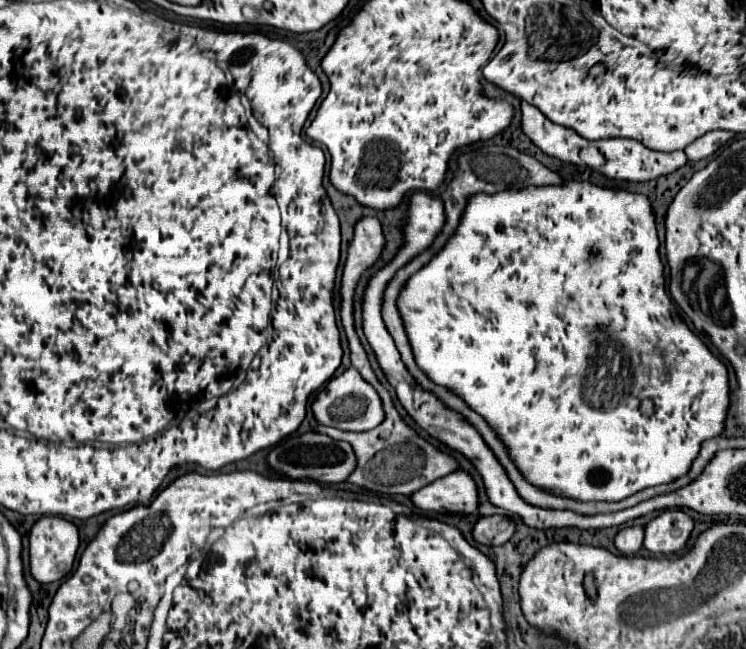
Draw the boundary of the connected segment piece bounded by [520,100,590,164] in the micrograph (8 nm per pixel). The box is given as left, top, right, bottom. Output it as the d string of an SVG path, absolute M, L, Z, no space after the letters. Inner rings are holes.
M520 100L520 110L522 110L522 132L548 156L560 158L564 162L580 164L578 152L588 140L572 132L570 128L564 128L560 124L550 122L536 106Z

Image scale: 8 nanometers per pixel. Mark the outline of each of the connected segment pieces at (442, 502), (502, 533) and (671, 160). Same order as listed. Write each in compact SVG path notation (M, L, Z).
M456 470L432 484L420 488L410 496L412 504L426 512L452 512L452 514L472 514L478 508L476 484L468 472Z
M482 516L474 528L472 538L484 546L500 546L508 542L514 534L514 522L504 516Z
M606 138L606 140L598 140L594 144L602 152L602 156L606 158L606 164L600 168L600 172L604 176L616 178L616 180L646 182L646 180L654 180L658 176L670 174L670 172L674 172L674 170L678 170L680 166L686 164L684 150L676 150L676 152L656 152L656 150L650 150L644 144L640 144L636 140L628 140L628 138Z

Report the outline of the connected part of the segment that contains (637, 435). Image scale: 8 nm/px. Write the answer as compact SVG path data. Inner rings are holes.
M566 180L558 186L532 186L472 196L460 218L460 228L456 228L446 246L432 256L426 266L404 282L396 302L420 370L424 370L434 384L448 388L462 398L468 408L480 414L502 440L510 460L516 464L524 480L548 494L580 502L620 502L644 488L668 484L686 476L702 442L724 432L724 420L730 406L726 366L710 352L702 338L688 328L666 292L664 266L658 254L656 218L650 198L644 194L610 190L586 180Z

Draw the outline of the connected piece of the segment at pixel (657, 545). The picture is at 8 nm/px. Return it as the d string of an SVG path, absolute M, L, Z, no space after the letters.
M664 510L644 528L644 548L656 556L680 552L694 530L692 518L684 510Z

